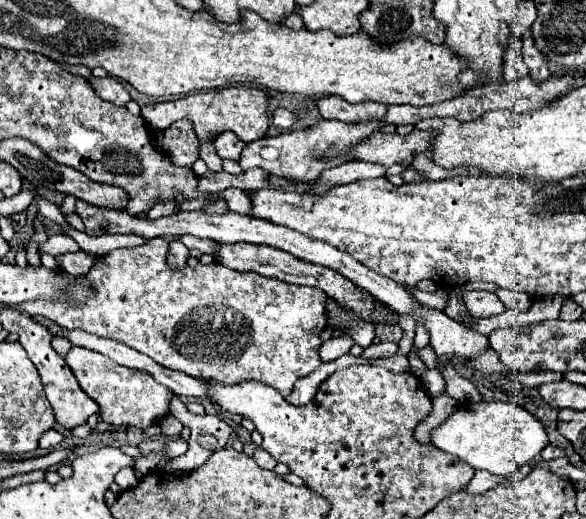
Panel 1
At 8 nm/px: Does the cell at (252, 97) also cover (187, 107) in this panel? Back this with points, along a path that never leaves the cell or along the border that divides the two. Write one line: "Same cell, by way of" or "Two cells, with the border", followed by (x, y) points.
Same cell, by way of (252, 105), (225, 120)

